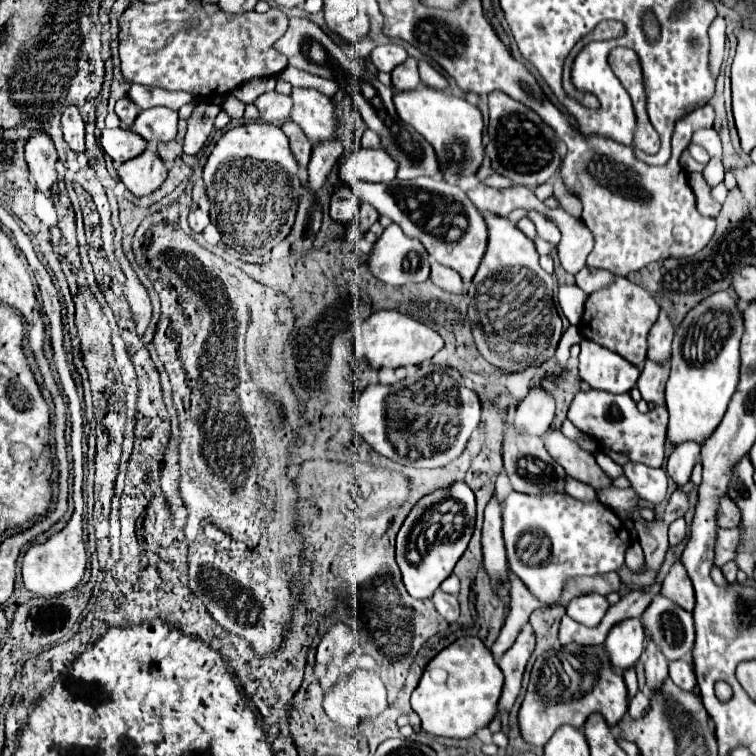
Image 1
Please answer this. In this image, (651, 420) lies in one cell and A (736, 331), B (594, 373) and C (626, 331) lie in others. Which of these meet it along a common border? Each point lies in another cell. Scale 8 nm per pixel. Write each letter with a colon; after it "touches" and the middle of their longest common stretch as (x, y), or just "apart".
A: touches (667, 422)
B: touches (609, 391)
C: apart

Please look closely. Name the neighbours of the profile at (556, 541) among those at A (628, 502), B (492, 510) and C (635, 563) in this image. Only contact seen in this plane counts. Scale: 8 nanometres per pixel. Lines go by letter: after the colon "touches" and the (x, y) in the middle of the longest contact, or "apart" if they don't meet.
A: touches (611, 509)
B: touches (502, 535)
C: touches (625, 551)

